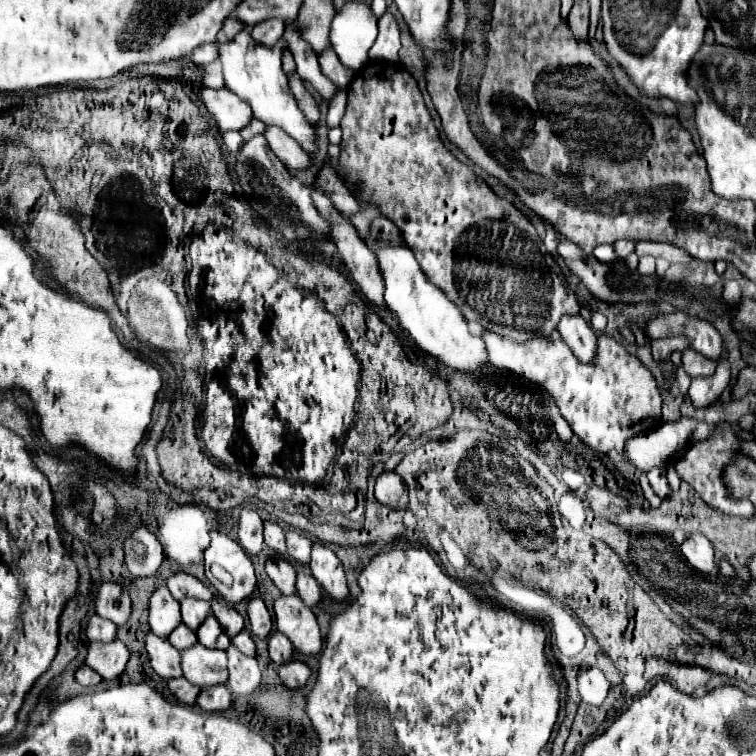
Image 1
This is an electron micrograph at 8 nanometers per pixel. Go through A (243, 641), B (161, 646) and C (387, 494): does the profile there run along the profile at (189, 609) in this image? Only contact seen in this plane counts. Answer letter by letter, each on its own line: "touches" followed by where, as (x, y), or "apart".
A: apart
B: apart
C: apart

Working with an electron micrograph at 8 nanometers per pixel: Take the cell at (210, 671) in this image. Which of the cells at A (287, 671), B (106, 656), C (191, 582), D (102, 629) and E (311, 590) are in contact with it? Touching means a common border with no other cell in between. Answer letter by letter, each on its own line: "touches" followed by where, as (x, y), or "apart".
A: apart
B: apart
C: apart
D: apart
E: apart

